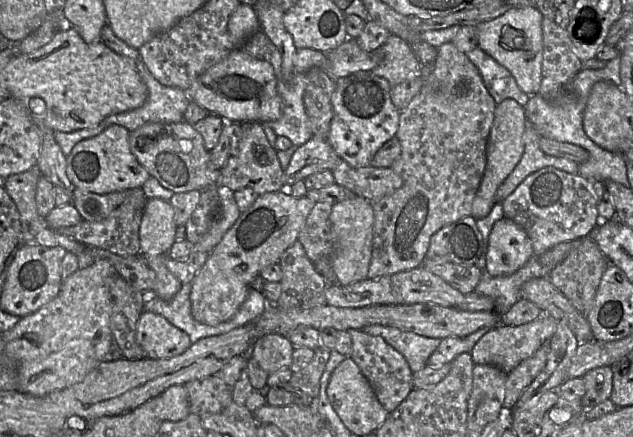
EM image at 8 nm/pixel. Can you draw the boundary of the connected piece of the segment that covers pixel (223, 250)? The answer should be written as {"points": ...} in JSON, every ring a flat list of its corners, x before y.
{"points":[[287,189,259,195,252,206,240,214,191,282,192,317,199,323,210,326,216,326,231,319,246,300,252,281,264,268,278,263,284,251,298,240,298,235,315,204,316,202,307,196,300,198,292,196]]}

